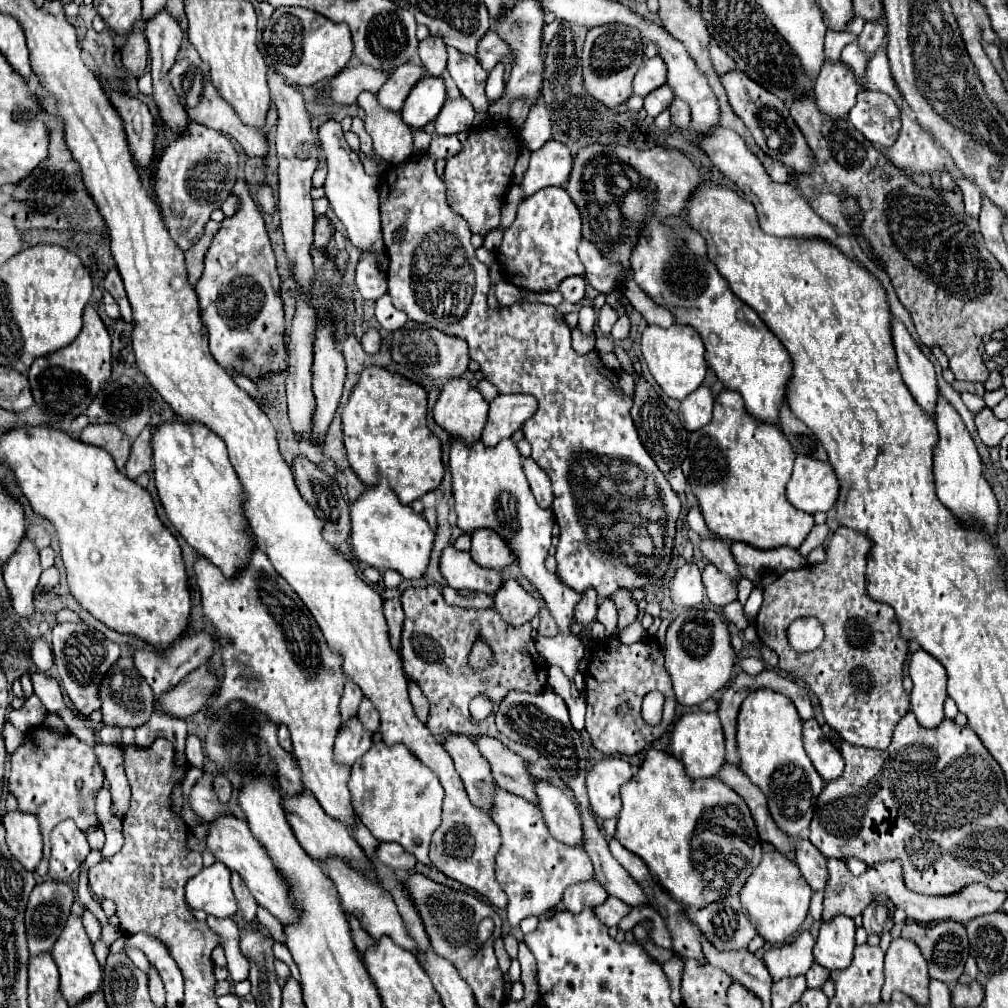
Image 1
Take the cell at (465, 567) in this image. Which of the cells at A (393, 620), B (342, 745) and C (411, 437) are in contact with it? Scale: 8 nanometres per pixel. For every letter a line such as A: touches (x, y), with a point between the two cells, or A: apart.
A: apart
B: apart
C: apart

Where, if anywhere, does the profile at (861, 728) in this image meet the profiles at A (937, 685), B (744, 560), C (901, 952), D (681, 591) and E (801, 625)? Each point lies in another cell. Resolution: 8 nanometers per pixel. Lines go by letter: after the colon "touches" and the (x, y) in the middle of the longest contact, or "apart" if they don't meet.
A: touches (909, 702)
B: touches (787, 570)
C: apart
D: apart
E: touches (807, 651)

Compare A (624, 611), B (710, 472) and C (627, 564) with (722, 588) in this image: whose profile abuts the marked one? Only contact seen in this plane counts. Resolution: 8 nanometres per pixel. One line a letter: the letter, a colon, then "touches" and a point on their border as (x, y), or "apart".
A: apart
B: apart
C: apart

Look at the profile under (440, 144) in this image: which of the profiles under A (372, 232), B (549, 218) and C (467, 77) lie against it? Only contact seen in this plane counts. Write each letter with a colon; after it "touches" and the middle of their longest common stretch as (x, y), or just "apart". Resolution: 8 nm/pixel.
A: apart
B: apart
C: apart

